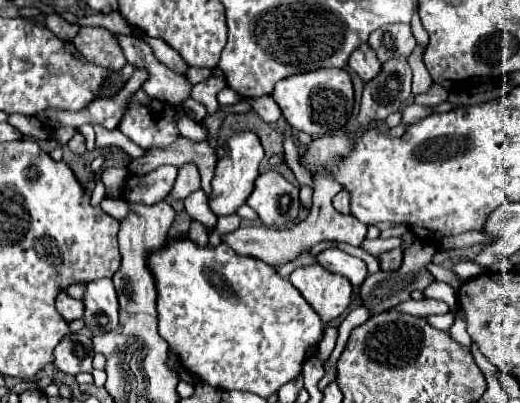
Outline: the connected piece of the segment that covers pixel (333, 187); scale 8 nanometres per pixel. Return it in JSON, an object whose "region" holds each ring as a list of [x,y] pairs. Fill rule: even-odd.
{"region":[[[319,175],[313,179],[315,183],[315,191],[313,191],[313,207],[307,215],[305,221],[293,225],[291,229],[269,229],[265,225],[253,225],[253,227],[239,227],[237,231],[229,233],[223,237],[223,241],[233,247],[237,253],[241,255],[251,255],[255,259],[261,259],[265,263],[269,263],[271,267],[279,269],[279,265],[283,263],[289,263],[293,259],[297,259],[301,253],[309,251],[313,245],[317,245],[319,241],[343,241],[343,243],[349,243],[349,245],[355,245],[359,247],[361,241],[365,239],[367,235],[367,225],[359,223],[355,217],[351,215],[343,215],[339,213],[333,205],[331,205],[331,199],[335,193],[341,191],[339,183],[335,183],[329,175]]]}

